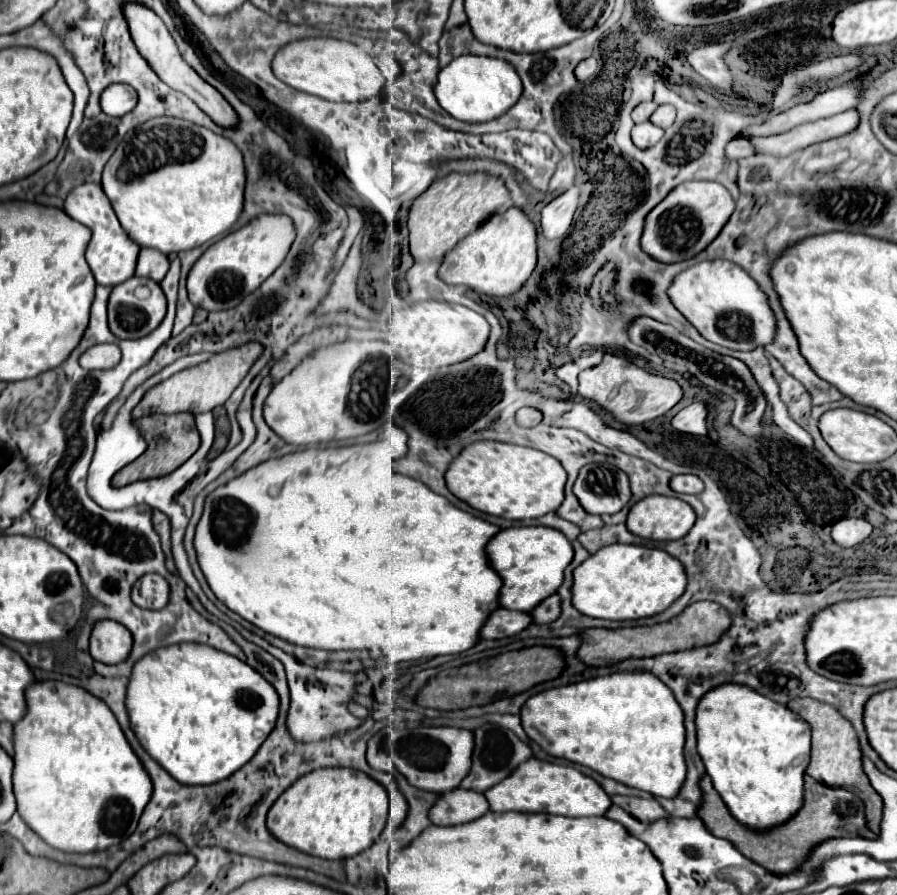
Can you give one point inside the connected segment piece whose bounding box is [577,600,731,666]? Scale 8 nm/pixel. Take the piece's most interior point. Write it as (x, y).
(701, 622)

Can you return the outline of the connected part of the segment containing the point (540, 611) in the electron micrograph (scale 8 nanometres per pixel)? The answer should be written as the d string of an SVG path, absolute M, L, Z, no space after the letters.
M551 594L551 596L547 596L545 600L541 600L531 612L529 612L529 616L531 616L531 620L533 622L537 622L537 624L549 624L549 622L553 622L557 616L559 616L559 596L557 594Z

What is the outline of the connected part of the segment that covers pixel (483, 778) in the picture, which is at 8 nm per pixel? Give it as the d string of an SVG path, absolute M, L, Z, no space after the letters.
M495 724L477 726L473 730L473 740L475 740L475 748L473 748L473 756L471 756L471 770L461 782L461 788L467 788L467 790L485 792L487 788L495 786L503 778L507 778L507 774L511 774L511 770L515 770L515 766L519 766L521 762L531 758L531 748L525 742L521 742L511 730L495 726Z

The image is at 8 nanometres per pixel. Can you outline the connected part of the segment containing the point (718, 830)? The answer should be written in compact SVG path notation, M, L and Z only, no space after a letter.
M805 774L803 806L785 824L773 826L769 830L753 830L749 826L743 826L735 818L731 818L731 812L727 810L721 796L715 792L709 776L701 776L699 788L703 792L703 802L697 810L697 818L703 820L707 830L717 838L725 838L725 840L733 842L737 846L737 850L741 850L741 854L745 854L749 860L753 860L755 864L759 864L771 872L779 872L779 874L793 872L805 860L805 856L809 854L813 844L819 844L833 836L875 838L875 834L865 824L863 802L855 794L851 794L845 788L825 786L825 784L817 782L815 778L811 778L809 774Z

